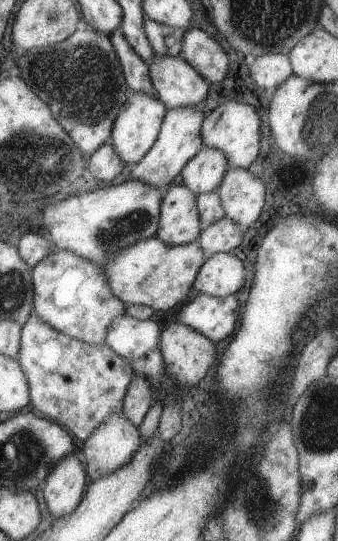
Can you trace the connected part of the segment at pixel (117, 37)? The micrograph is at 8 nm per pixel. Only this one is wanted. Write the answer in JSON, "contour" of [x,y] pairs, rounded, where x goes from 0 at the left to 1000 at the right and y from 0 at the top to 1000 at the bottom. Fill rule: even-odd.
{"contour":[[[346,52],[340,57],[328,57],[328,65],[317,68],[355,116],[370,157],[382,161],[382,170],[462,179],[459,165],[447,155],[438,120],[388,92],[355,54]]]}

